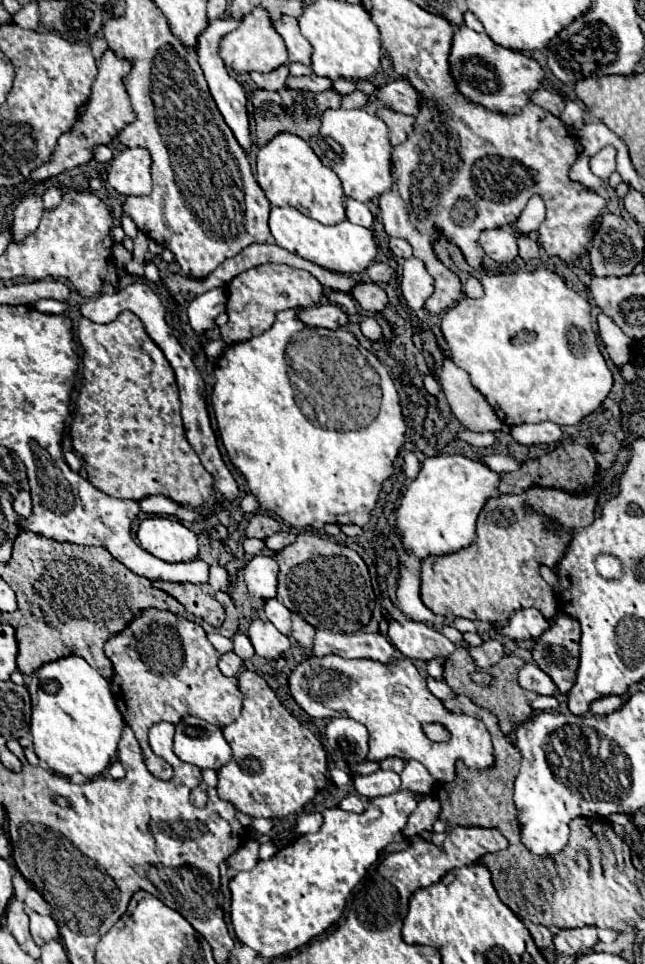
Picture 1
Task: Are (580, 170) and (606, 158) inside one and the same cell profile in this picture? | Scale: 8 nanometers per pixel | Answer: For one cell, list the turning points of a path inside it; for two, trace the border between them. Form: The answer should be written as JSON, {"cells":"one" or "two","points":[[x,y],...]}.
{"cells":"two","points":[[591,156],[589,164],[592,173],[595,173],[598,177],[601,177],[603,180],[606,181]]}

